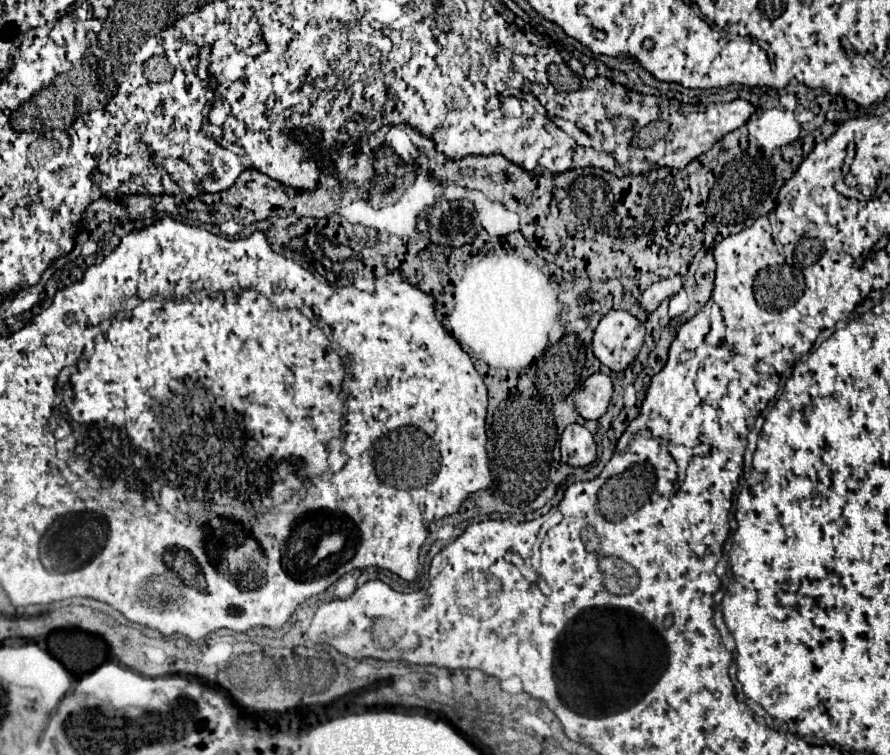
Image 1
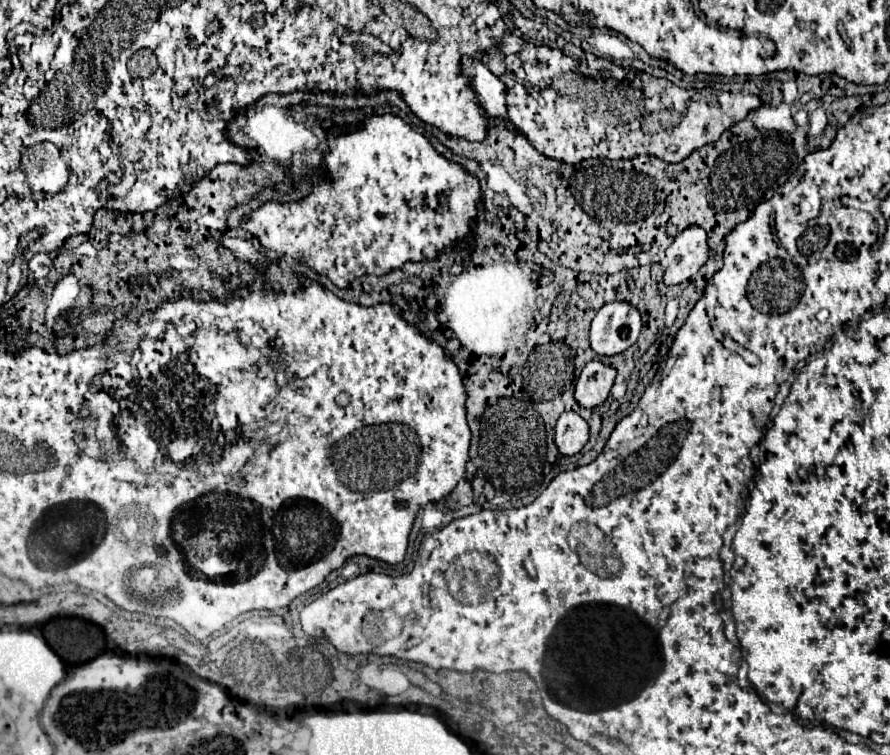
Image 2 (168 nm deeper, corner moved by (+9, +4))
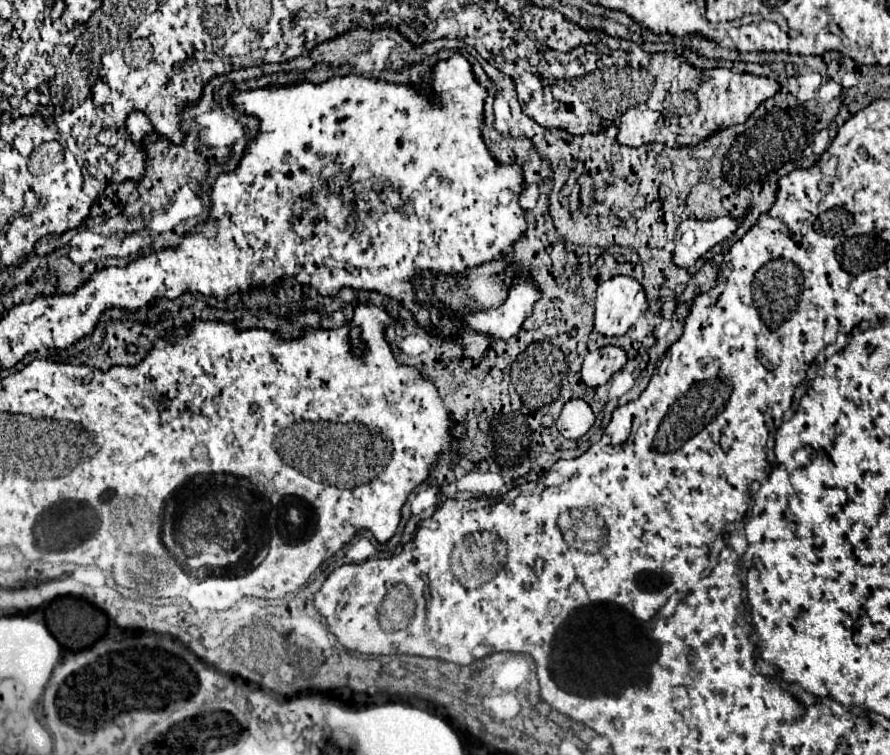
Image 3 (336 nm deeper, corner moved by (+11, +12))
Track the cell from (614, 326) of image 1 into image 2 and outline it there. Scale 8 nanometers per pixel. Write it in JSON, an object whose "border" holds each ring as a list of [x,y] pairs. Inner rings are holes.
{"border":[[[629,302],[605,304],[591,322],[591,348],[599,356],[615,356],[637,342],[641,316]]]}

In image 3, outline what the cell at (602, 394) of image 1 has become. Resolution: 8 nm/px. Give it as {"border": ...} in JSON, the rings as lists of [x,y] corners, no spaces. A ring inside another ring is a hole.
{"border":[[[605,346],[585,356],[583,362],[583,382],[589,388],[597,388],[605,384],[617,370],[621,370],[627,362],[627,352],[619,346]]]}

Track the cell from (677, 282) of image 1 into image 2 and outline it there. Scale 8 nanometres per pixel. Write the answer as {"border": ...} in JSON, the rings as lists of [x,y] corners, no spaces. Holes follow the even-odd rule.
{"border":[[[691,226],[683,230],[667,250],[667,270],[663,282],[667,286],[687,282],[707,260],[707,234],[703,228]]]}

